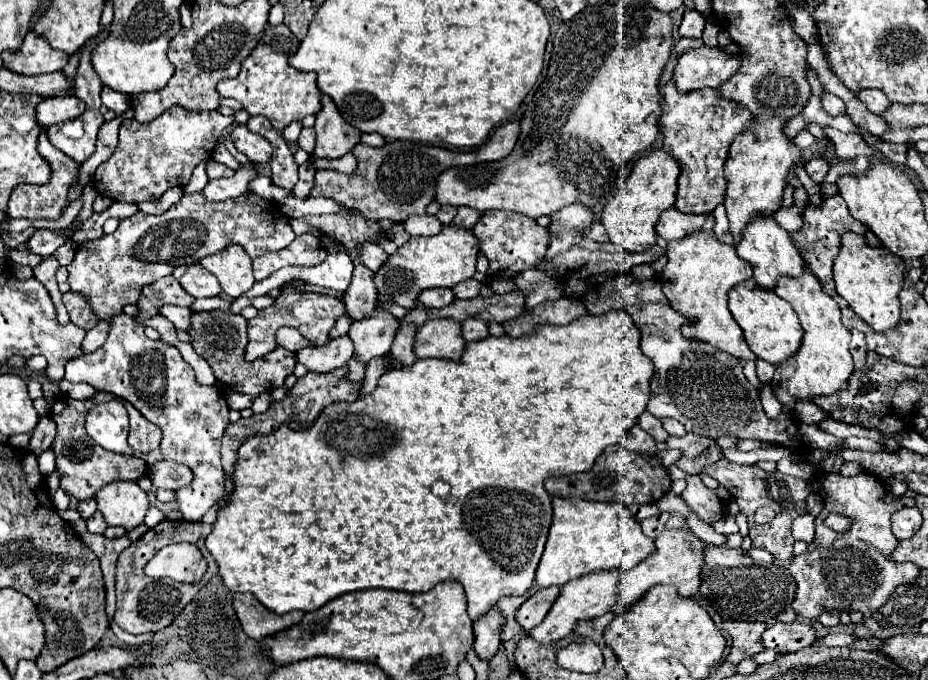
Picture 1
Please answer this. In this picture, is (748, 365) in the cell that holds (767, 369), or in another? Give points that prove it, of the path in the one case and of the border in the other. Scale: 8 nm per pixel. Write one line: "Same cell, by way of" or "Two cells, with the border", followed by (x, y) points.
Two cells, with the border (755, 361), (755, 365), (757, 368), (757, 377), (759, 378), (759, 381), (761, 381), (761, 383), (763, 384)

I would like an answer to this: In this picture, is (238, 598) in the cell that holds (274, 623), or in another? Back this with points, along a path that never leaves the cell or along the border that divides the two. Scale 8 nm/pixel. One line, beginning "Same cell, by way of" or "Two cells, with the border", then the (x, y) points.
Same cell, by way of (253, 613)

